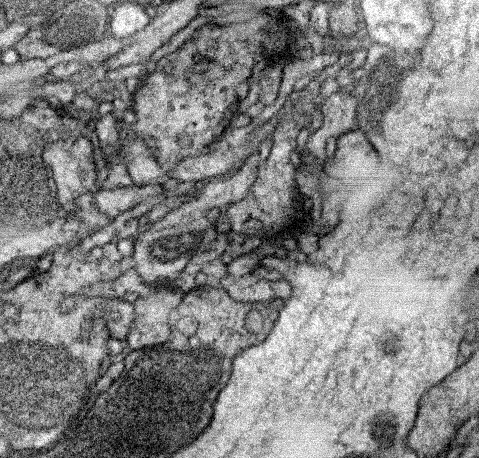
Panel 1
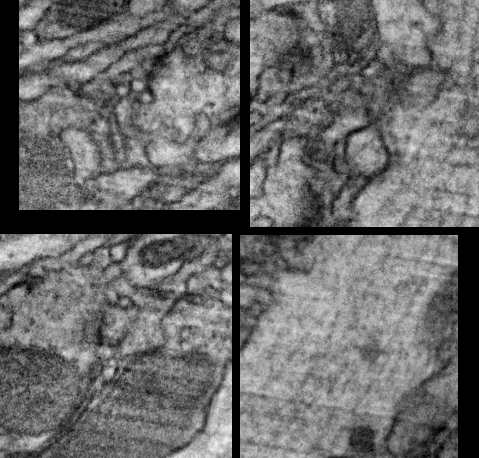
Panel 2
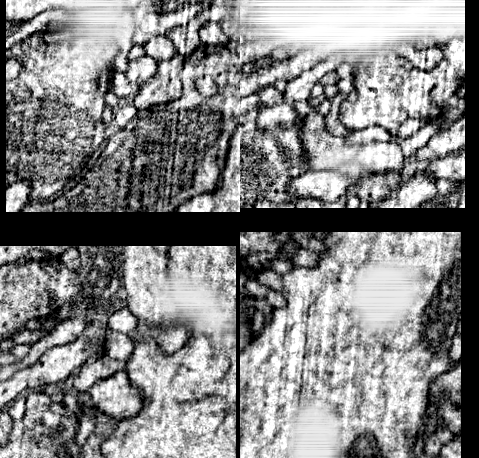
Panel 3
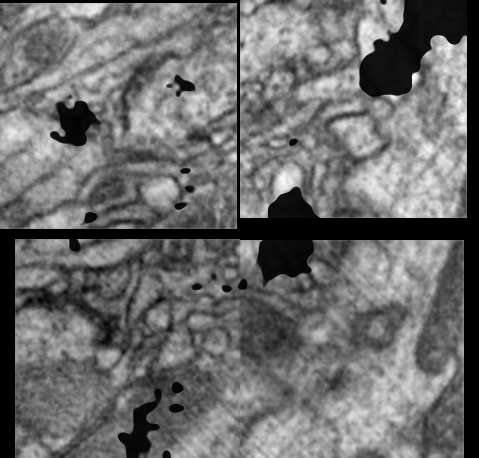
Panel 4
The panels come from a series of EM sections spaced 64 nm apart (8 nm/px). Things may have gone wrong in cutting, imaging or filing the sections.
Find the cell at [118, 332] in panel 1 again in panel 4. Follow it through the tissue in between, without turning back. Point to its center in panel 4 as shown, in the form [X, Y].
[159, 316]

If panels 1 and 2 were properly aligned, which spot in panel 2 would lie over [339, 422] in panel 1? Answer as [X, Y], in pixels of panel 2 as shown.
[317, 427]

